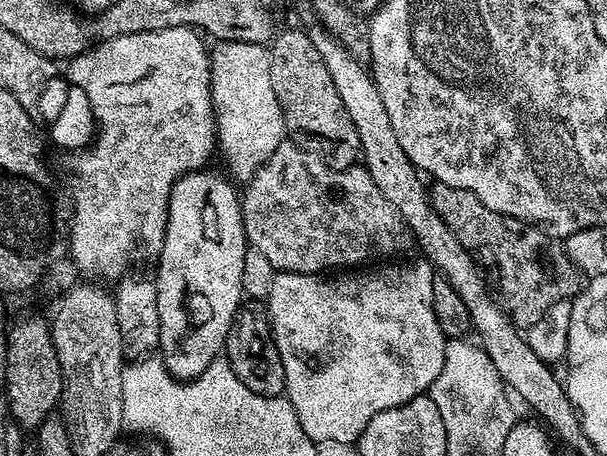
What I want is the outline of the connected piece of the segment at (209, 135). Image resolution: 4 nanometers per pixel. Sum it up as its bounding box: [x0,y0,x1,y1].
[67,27,217,280]

